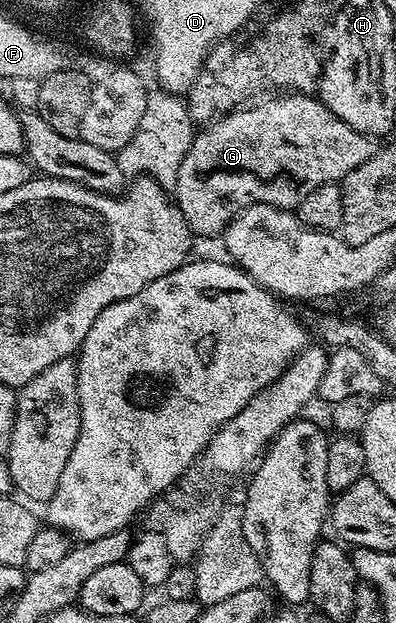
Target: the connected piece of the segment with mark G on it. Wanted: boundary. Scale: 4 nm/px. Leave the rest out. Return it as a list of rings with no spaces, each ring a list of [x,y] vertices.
[[[274,94],[239,106],[210,121],[194,136],[191,148],[180,162],[179,172],[172,181],[172,199],[195,237],[221,237],[235,216],[245,208],[254,204],[271,204],[287,210],[297,209],[309,192],[342,181],[349,172],[356,170],[356,166],[368,162],[375,151],[375,137],[352,130],[352,126],[336,118],[336,114],[332,114],[317,95]]]

